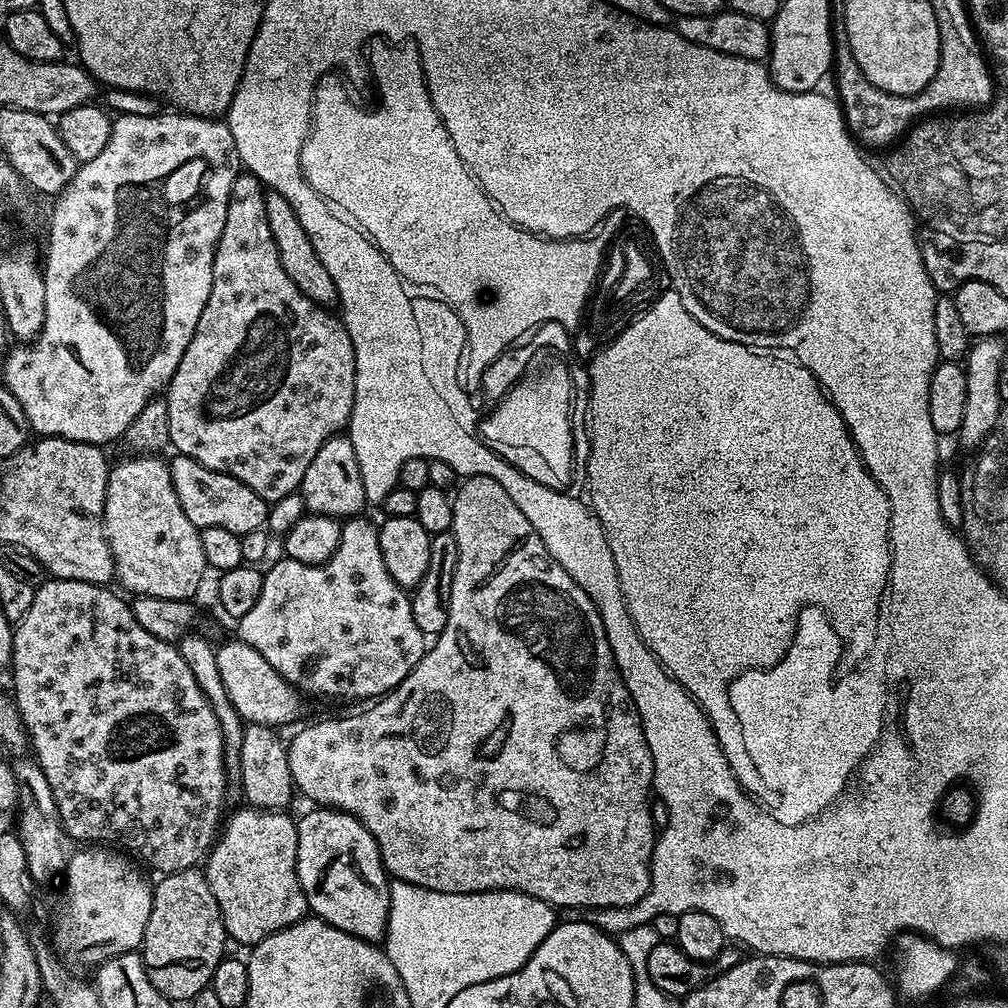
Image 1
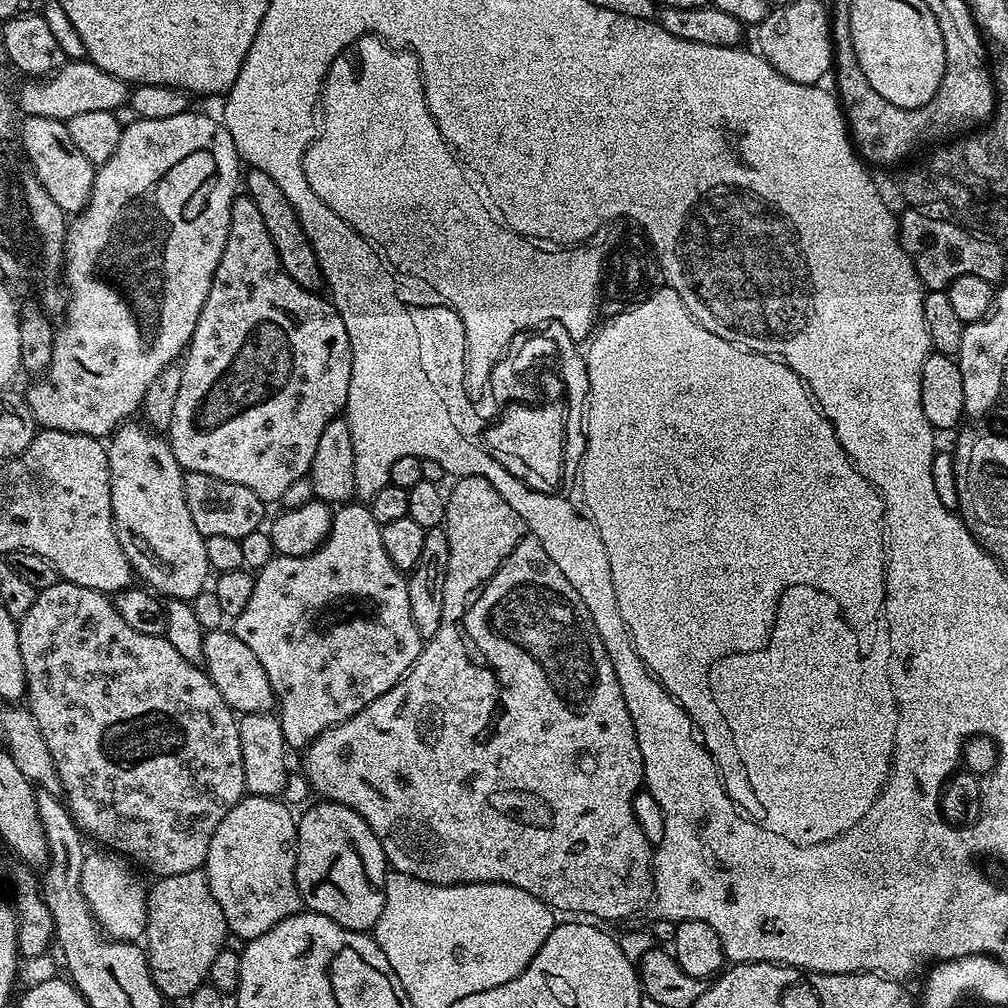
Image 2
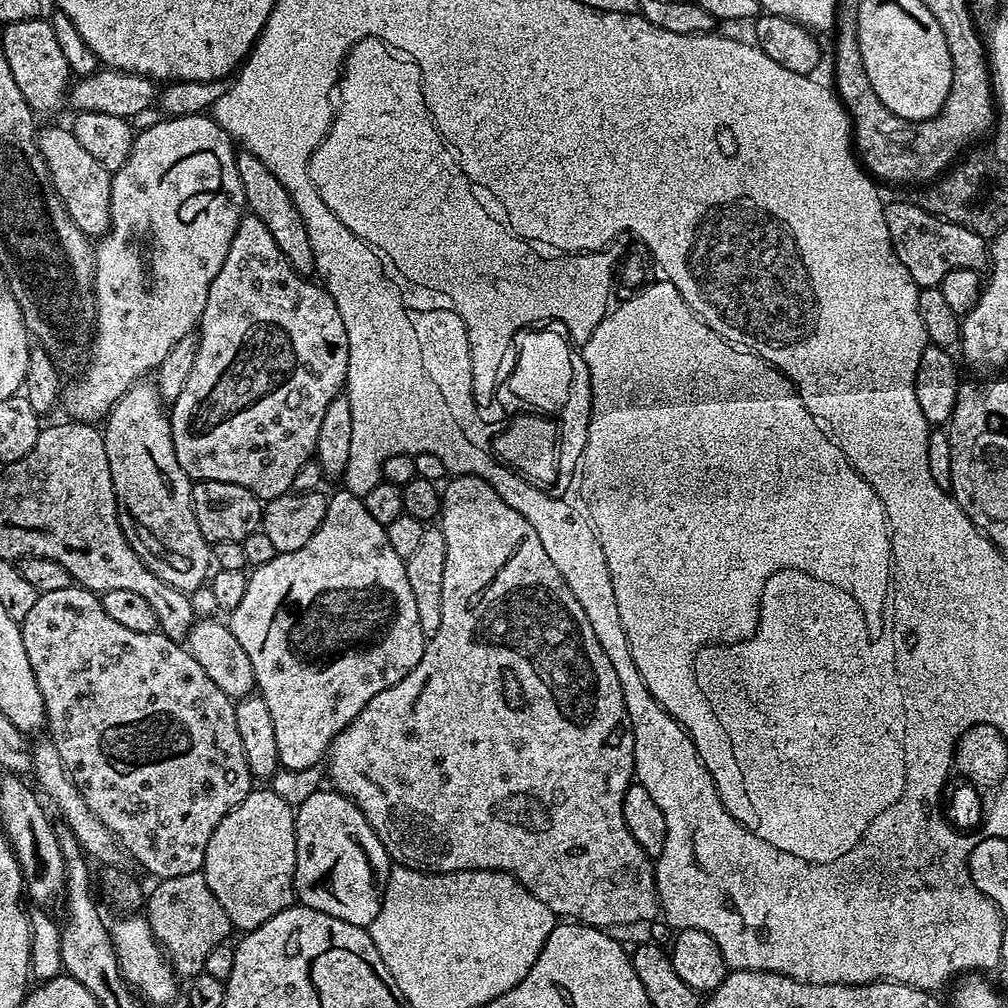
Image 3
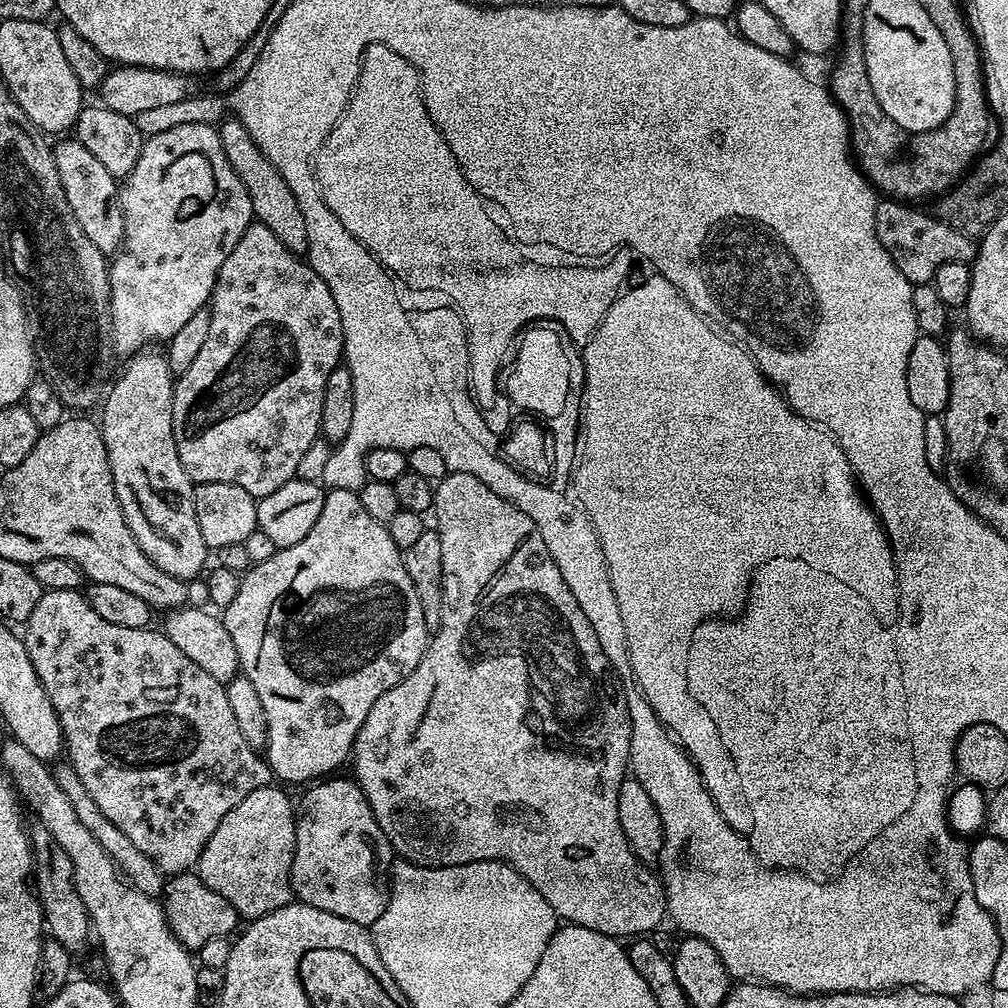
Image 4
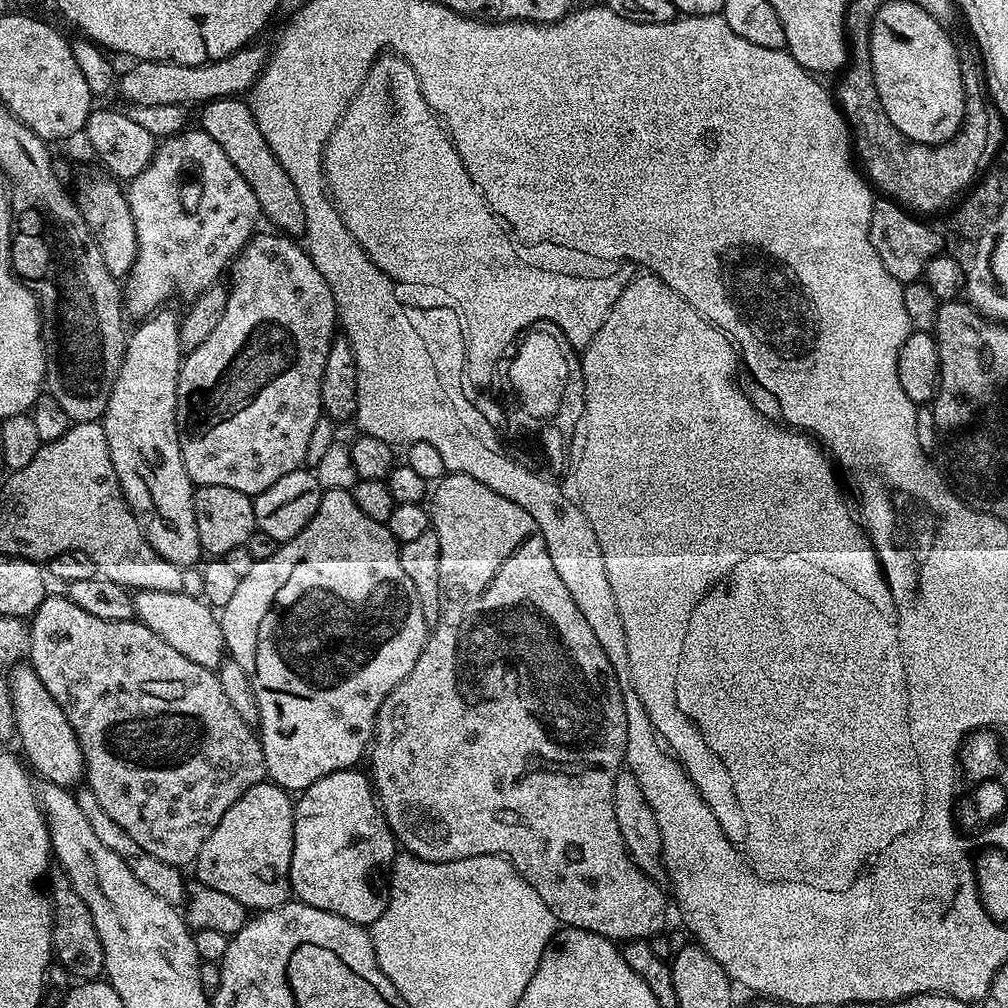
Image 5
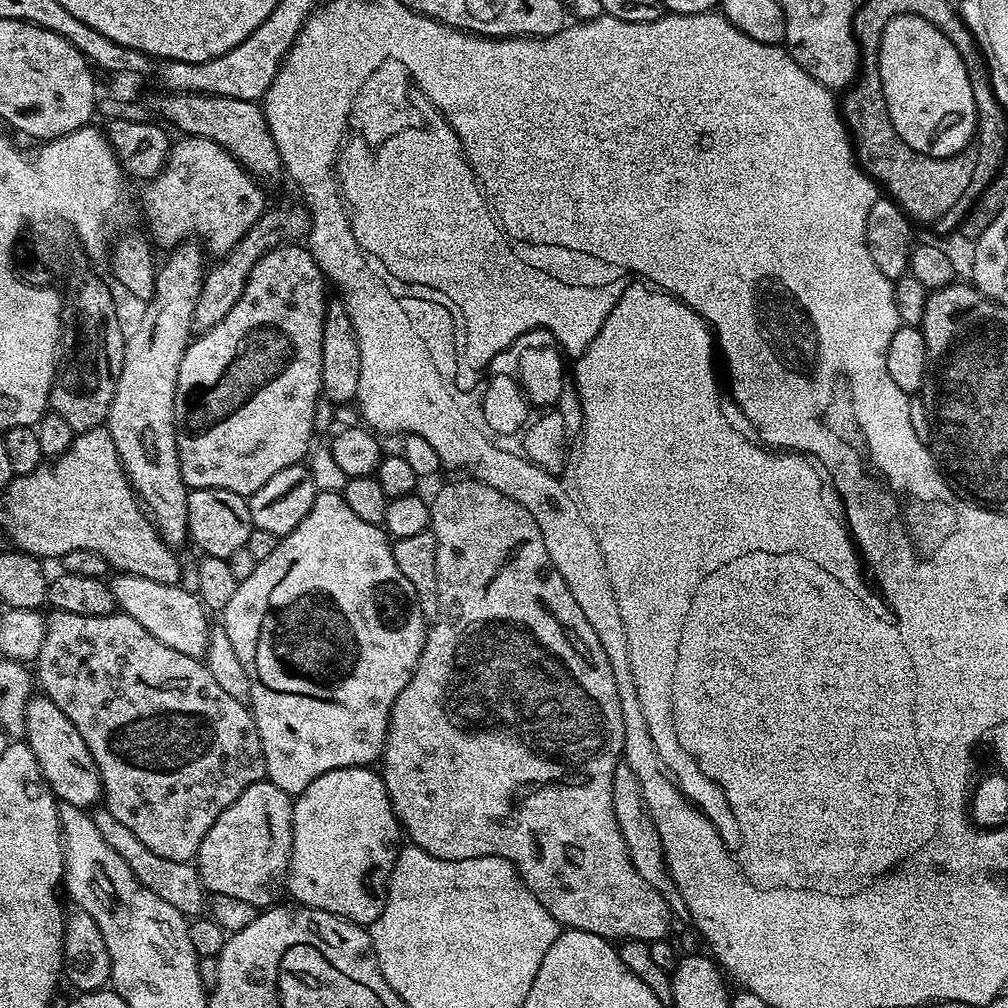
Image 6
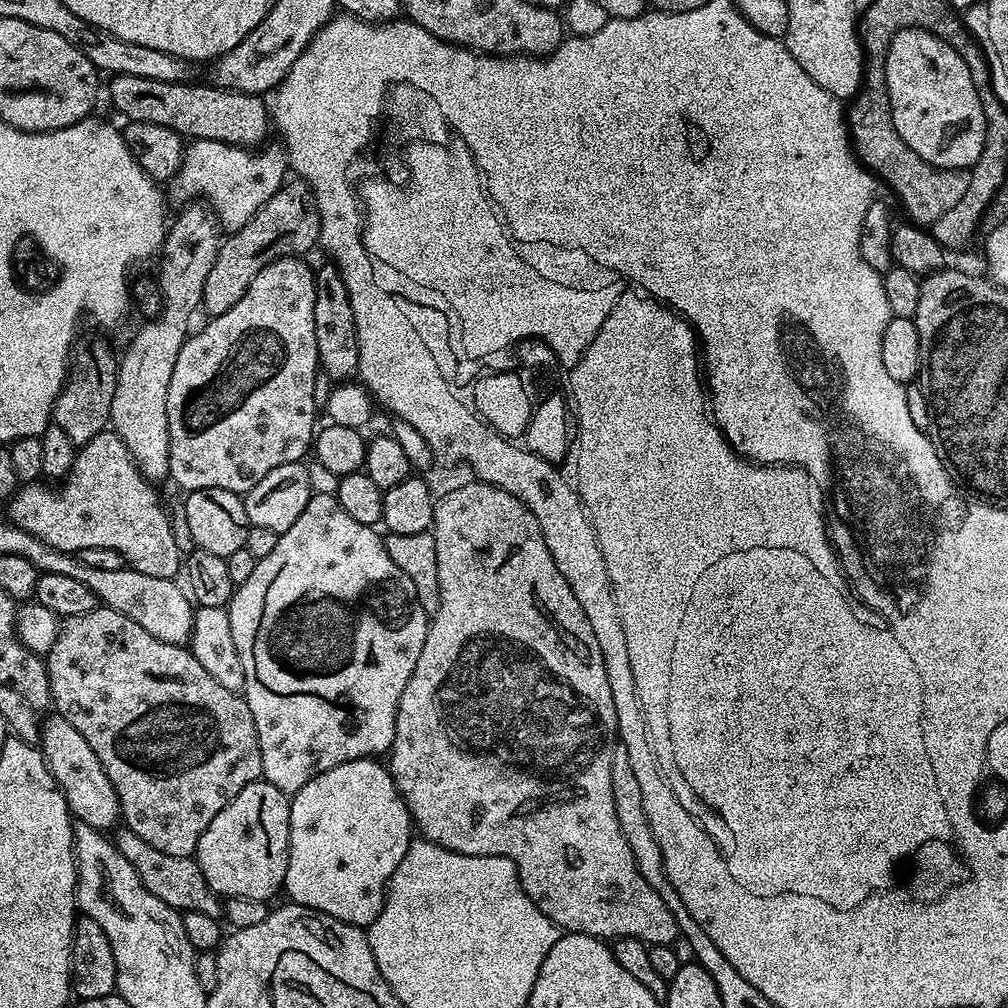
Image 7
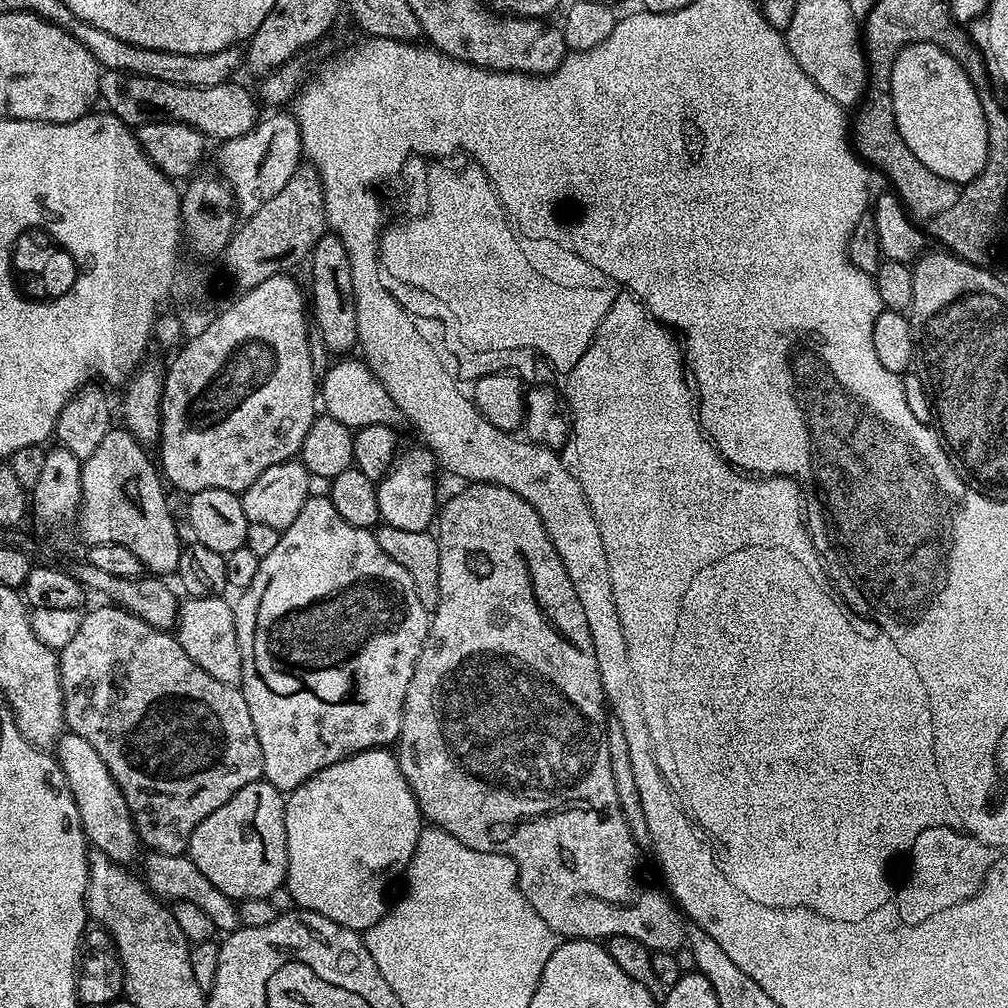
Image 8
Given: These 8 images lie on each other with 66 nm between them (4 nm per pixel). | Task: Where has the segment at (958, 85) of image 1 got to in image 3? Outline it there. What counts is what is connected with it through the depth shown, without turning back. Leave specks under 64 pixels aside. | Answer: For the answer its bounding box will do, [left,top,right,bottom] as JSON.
[832,8,994,186]

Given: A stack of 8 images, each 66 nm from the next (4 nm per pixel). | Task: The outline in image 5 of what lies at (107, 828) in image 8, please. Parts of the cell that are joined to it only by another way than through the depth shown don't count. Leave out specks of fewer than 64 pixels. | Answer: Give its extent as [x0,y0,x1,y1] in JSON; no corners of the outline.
[11,663,86,790]

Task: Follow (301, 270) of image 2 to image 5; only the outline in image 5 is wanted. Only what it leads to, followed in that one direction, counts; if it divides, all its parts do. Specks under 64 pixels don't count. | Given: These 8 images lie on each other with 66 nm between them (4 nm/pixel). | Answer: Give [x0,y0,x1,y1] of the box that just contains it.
[199,98,306,238]

